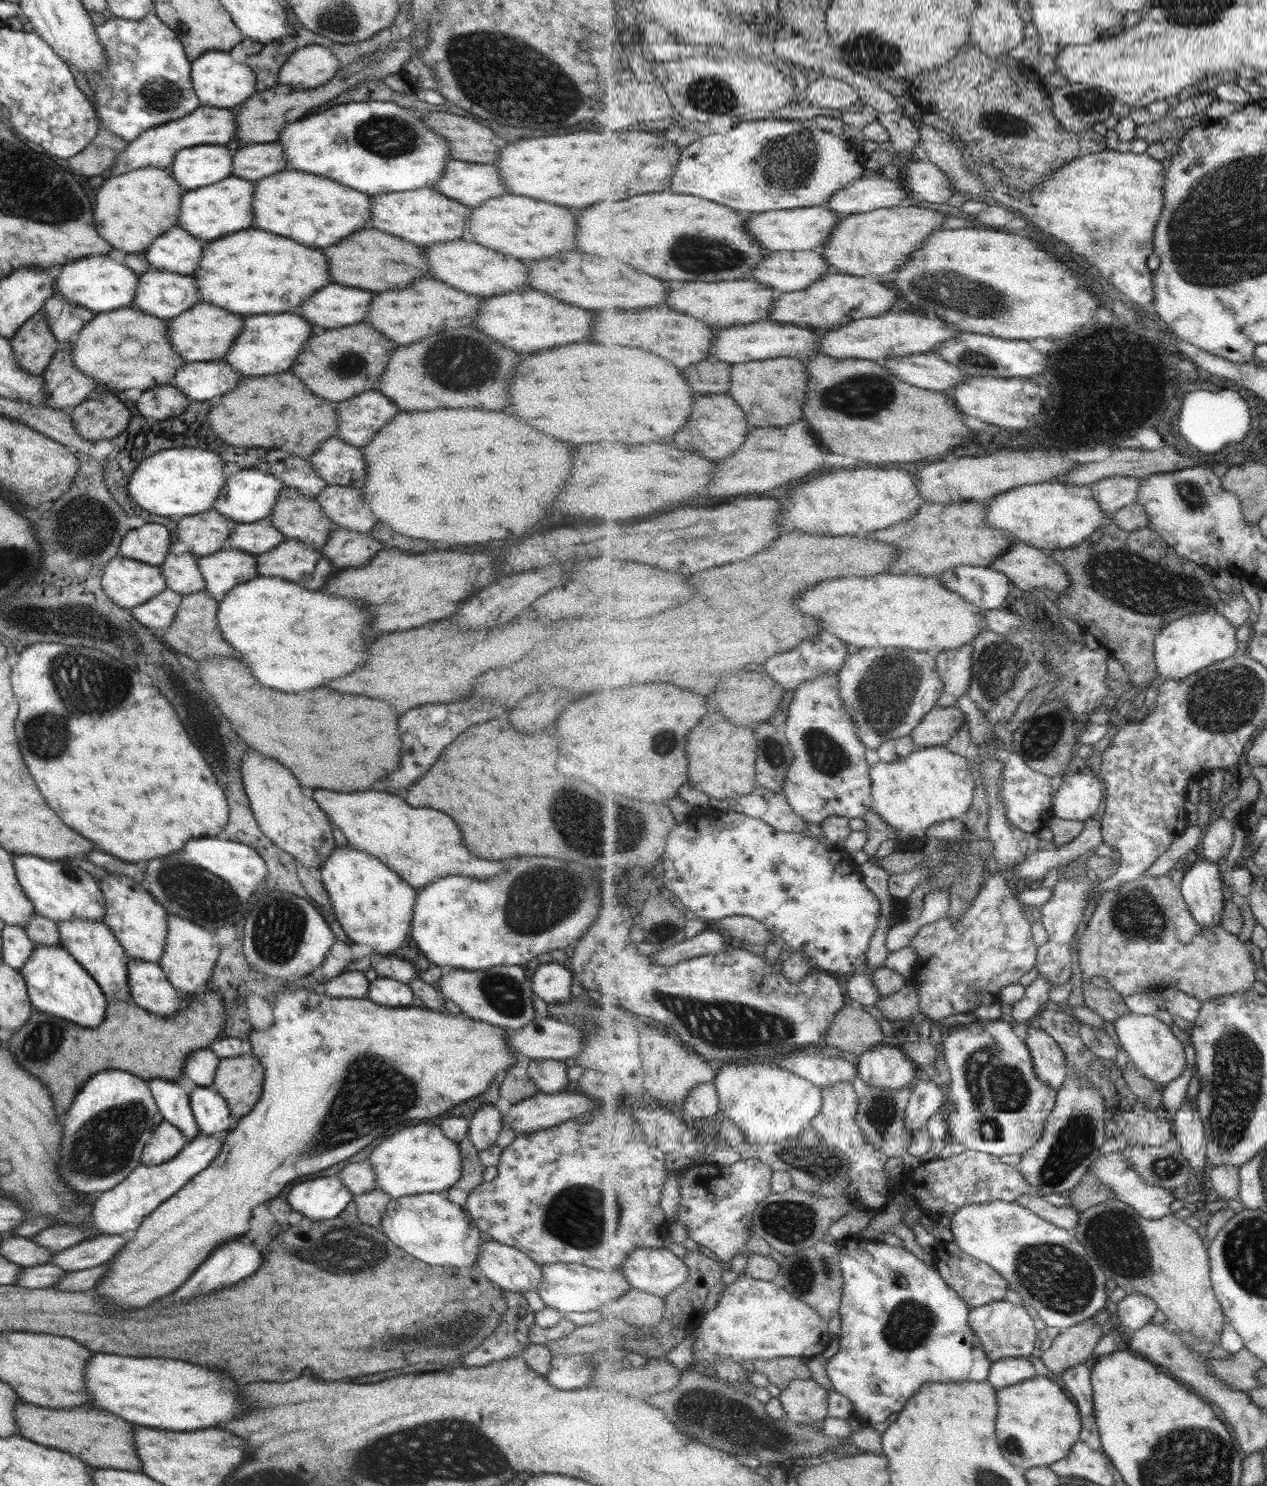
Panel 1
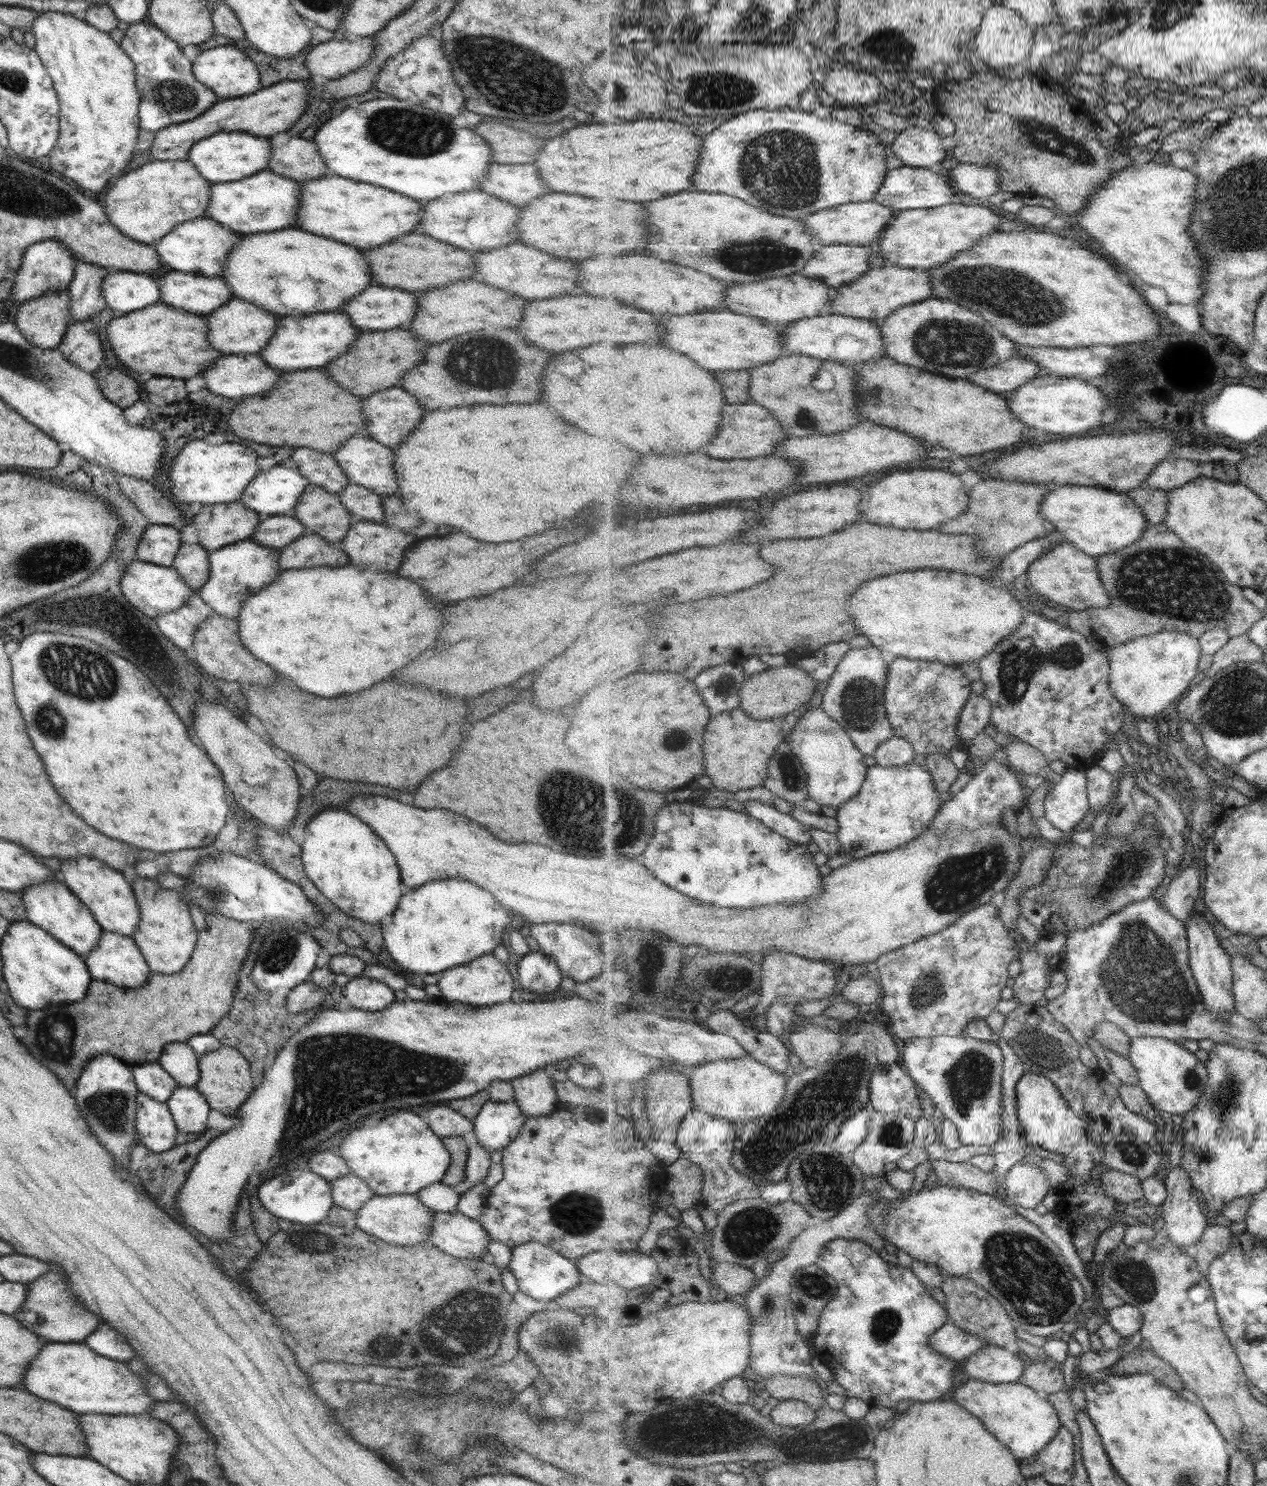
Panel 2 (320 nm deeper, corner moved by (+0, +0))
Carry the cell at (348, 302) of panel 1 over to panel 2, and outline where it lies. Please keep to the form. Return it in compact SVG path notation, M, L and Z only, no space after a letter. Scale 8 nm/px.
M373 284L359 296L345 303L345 314L350 324L357 328L375 330L391 330L407 326L415 312L415 296L397 288L385 288Z

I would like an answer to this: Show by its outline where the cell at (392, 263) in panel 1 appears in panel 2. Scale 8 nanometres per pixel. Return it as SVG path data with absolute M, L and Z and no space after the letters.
M407 234L391 244L381 244L377 248L363 252L367 264L371 266L371 274L377 285L389 288L403 288L407 292L429 290L430 287L447 286L451 282L459 282L473 278L476 274L473 268L473 254L450 244L435 240L424 234Z

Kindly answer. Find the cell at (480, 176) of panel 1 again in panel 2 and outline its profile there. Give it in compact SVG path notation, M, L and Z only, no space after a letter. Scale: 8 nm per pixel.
M491 162L486 177L477 190L499 197L516 207L523 207L531 200L549 192L539 178L539 170L529 164L497 164Z

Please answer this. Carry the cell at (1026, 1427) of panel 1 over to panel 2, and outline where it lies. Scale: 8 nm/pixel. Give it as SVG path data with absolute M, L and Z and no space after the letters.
M969 1378L966 1383L956 1387L946 1396L951 1397L980 1418L987 1430L1007 1445L1019 1460L1031 1458L1042 1451L1063 1427L1056 1406L1023 1381L992 1383Z

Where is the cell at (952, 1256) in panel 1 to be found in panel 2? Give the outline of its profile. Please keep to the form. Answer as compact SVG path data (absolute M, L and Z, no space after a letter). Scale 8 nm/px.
M948 1276L943 1279L941 1288L946 1296L948 1315L955 1326L964 1328L980 1338L984 1338L991 1345L1006 1348L1009 1352L1017 1353L1017 1323L1009 1316L1006 1308L986 1288L979 1286L970 1278L962 1276Z

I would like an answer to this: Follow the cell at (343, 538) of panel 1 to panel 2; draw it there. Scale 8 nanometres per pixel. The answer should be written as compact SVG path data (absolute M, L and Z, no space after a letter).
M354 520L338 547L355 566L377 564L379 570L395 572L401 566L401 552L407 552L413 542L413 536L391 525Z

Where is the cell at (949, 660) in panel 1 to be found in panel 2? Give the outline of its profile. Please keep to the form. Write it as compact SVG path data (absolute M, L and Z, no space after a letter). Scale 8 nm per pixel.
M896 657L889 664L889 680L884 696L895 736L911 742L915 753L925 758L931 754L949 756L955 746L967 748L968 744L959 736L958 722L963 707L972 695L971 682L961 666Z

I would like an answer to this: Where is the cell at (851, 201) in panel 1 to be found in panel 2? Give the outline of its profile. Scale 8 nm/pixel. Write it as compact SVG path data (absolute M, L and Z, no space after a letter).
M902 164L894 170L887 173L883 187L879 189L875 201L877 204L887 205L895 211L909 209L927 209L942 207L949 202L955 202L953 198L957 196L957 190L949 186L947 175L937 172L936 169L915 168Z

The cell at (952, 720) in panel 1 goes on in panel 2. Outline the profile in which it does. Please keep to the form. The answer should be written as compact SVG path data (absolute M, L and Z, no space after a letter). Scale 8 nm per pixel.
M984 695L970 696L958 722L959 736L963 738L963 742L969 744L977 734L985 730L985 726L991 722L992 704Z

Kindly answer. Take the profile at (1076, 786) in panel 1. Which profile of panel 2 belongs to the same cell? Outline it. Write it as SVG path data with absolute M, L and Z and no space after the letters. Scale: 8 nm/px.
M1066 767L1051 792L1046 796L1046 818L1051 824L1071 834L1073 828L1089 814L1090 800L1087 792L1085 769Z

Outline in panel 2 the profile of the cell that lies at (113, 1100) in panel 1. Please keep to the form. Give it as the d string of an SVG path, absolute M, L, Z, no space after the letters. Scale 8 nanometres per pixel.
M98 1054L90 1058L78 1074L75 1082L75 1094L73 1101L77 1110L95 1134L95 1138L101 1142L101 1146L109 1151L115 1164L121 1165L123 1155L129 1154L131 1144L135 1142L135 1098L136 1090L128 1065L108 1054Z

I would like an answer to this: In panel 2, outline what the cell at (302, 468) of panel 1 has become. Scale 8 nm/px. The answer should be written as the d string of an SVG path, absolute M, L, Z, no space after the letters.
M295 448L292 452L291 460L297 464L296 469L309 483L338 494L348 485L347 477L332 453L315 452L307 448Z

